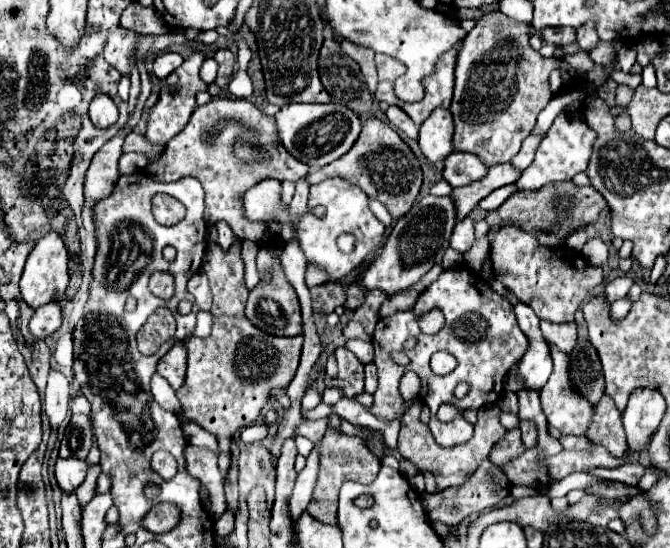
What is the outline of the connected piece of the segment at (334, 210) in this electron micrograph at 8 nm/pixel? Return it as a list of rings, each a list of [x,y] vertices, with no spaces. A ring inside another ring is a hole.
[[[328,178],[324,182],[316,184],[316,186],[310,186],[308,204],[310,204],[310,208],[324,206],[326,214],[322,218],[314,216],[312,212],[304,214],[300,218],[300,222],[298,222],[296,236],[300,240],[302,252],[306,254],[306,260],[308,262],[316,262],[318,266],[326,268],[332,282],[342,280],[352,270],[356,270],[362,264],[362,260],[366,258],[366,254],[382,244],[384,232],[386,232],[384,224],[368,208],[368,196],[358,186],[352,186],[348,180],[344,180],[344,178]],[[340,234],[352,234],[356,238],[354,250],[350,254],[342,254],[338,250],[336,238]]]

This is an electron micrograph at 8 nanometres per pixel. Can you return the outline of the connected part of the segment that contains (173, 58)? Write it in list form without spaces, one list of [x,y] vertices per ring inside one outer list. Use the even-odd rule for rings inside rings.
[[[166,52],[166,54],[158,54],[152,62],[152,76],[156,76],[158,80],[164,80],[172,70],[176,70],[182,64],[182,56],[176,52]]]

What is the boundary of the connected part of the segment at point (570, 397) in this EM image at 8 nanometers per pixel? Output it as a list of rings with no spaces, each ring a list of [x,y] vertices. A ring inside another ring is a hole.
[[[552,344],[552,358],[554,358],[554,372],[546,384],[546,390],[540,390],[542,398],[542,410],[550,422],[550,426],[558,428],[562,434],[574,434],[582,436],[588,428],[590,416],[594,406],[588,404],[578,392],[570,394],[564,392],[560,386],[564,380],[568,382],[568,356],[564,352],[558,352]]]

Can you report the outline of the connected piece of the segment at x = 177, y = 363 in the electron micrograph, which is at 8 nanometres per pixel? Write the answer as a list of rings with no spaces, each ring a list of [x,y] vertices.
[[[180,340],[176,342],[166,354],[164,358],[158,362],[158,374],[162,378],[168,380],[170,386],[174,386],[176,390],[184,384],[184,378],[186,378],[186,346],[184,346],[186,340]]]

